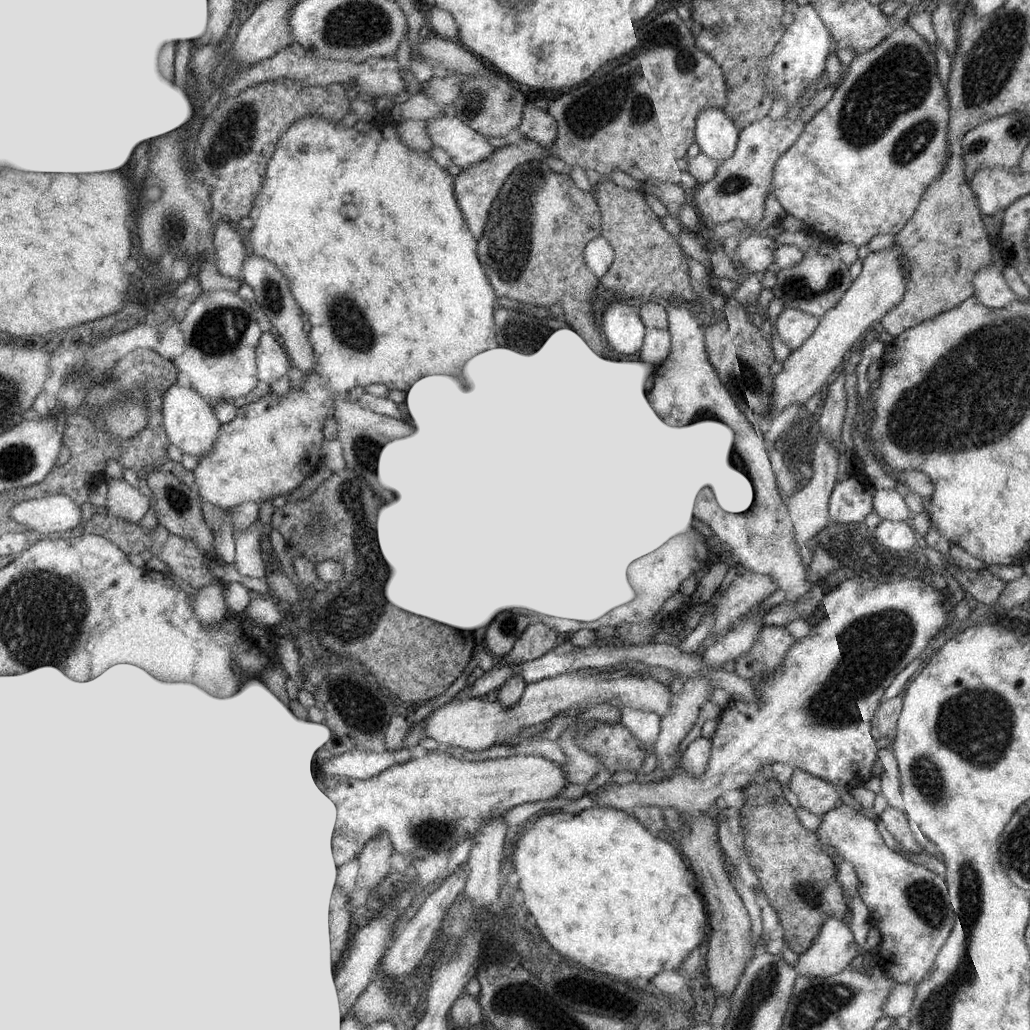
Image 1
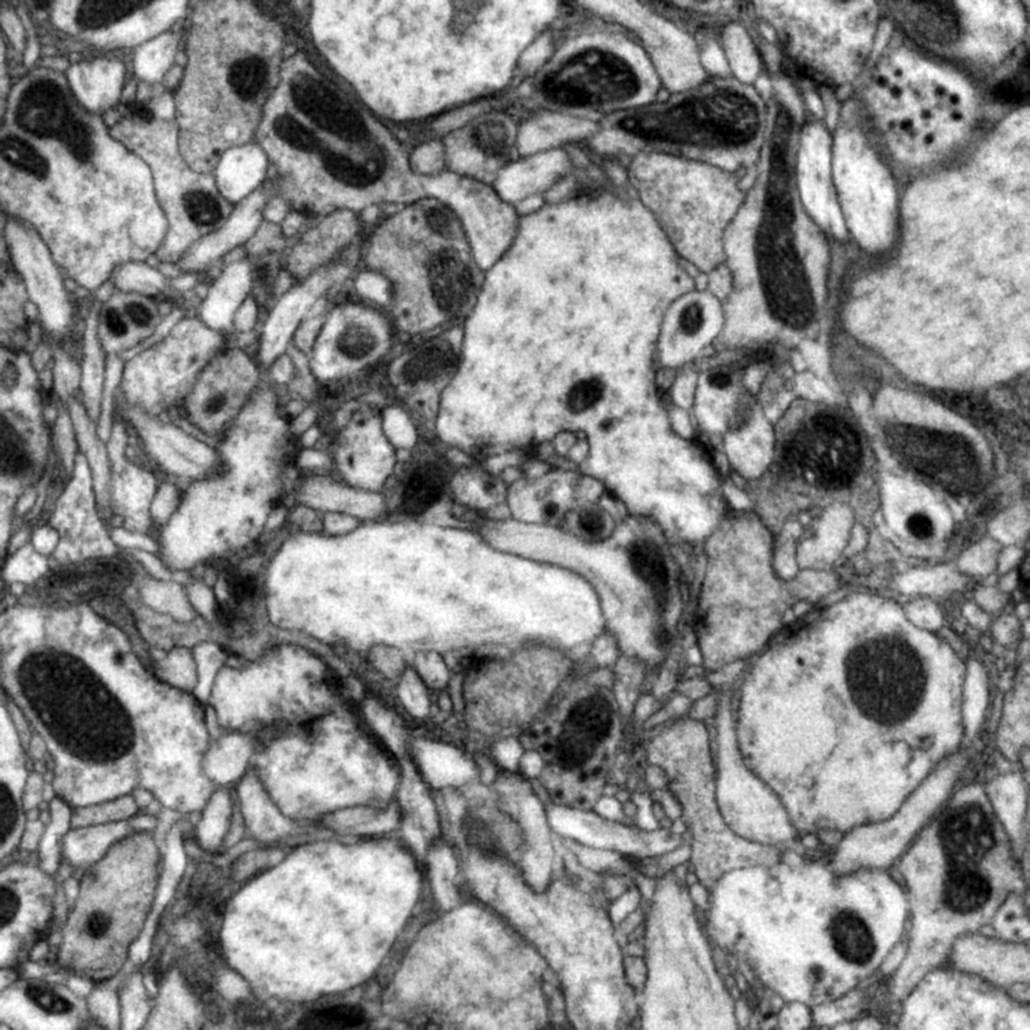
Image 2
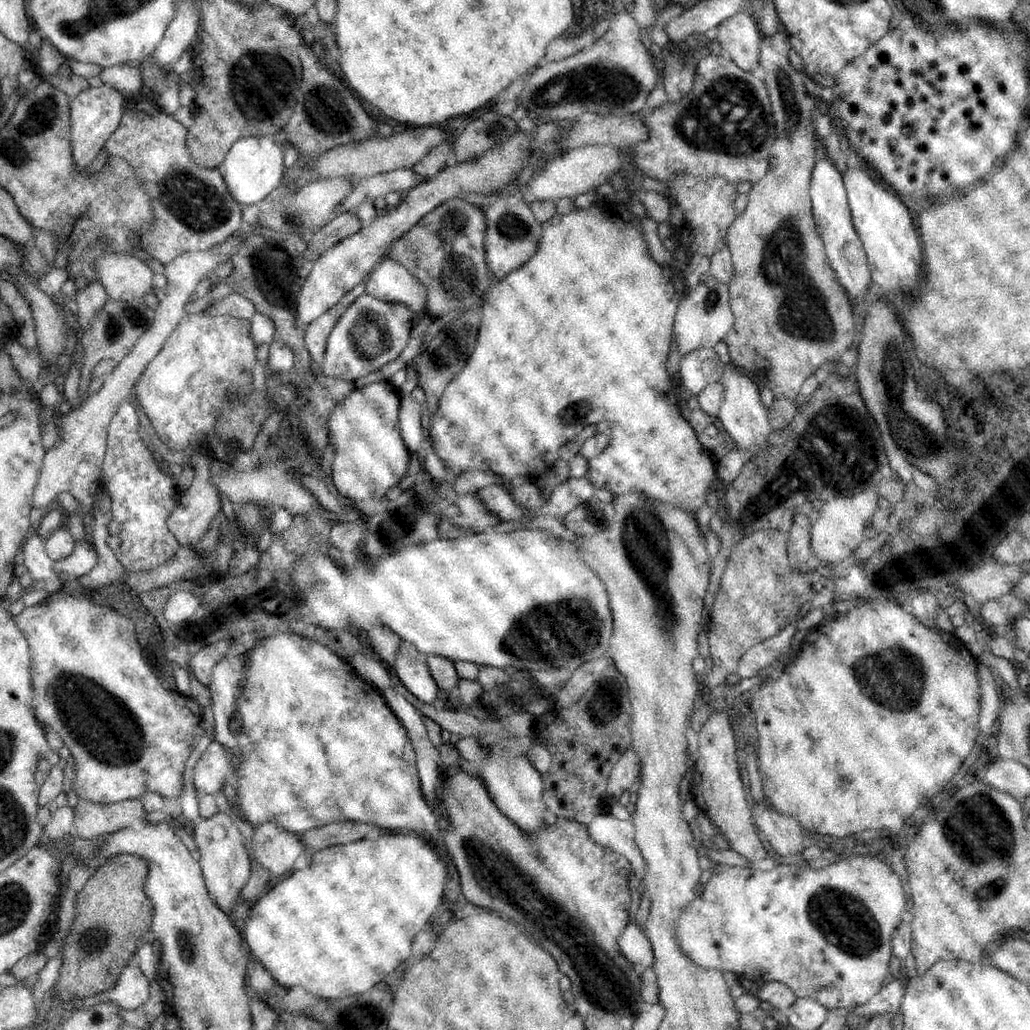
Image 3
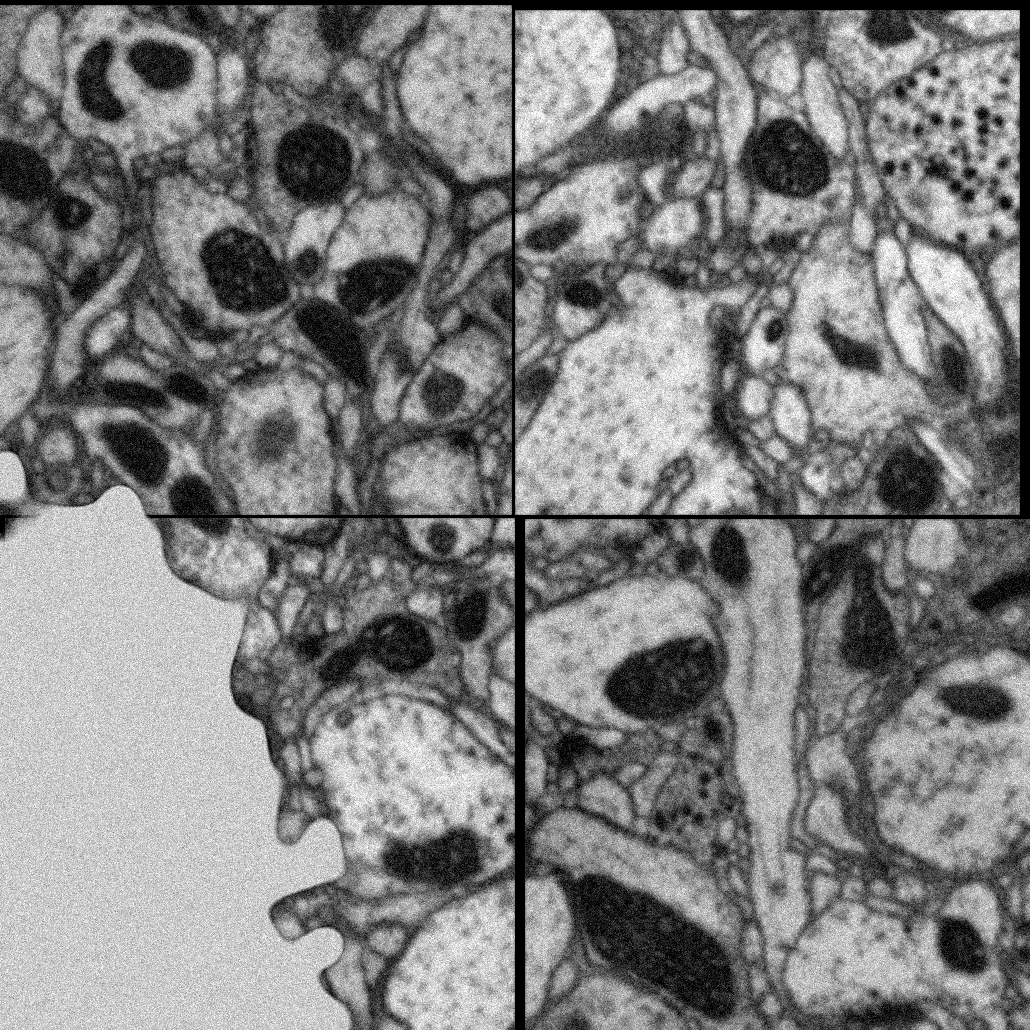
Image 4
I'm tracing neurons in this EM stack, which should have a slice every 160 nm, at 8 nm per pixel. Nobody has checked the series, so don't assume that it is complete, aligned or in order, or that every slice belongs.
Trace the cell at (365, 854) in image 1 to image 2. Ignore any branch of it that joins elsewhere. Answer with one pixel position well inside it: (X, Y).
(518, 801)

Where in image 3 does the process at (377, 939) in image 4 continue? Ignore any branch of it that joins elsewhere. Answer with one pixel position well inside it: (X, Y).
(275, 849)

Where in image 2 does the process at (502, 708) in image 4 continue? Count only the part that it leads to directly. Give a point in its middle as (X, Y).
(416, 698)

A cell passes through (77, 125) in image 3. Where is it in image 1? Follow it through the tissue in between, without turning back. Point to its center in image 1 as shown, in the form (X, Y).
(860, 25)

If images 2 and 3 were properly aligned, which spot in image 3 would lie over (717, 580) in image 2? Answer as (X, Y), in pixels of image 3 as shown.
(727, 580)

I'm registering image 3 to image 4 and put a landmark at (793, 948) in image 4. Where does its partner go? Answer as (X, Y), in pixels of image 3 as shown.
(671, 911)

